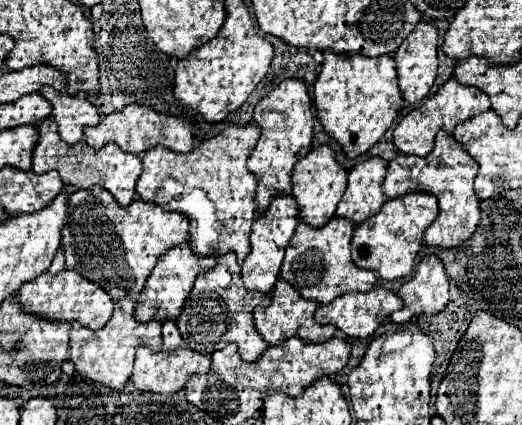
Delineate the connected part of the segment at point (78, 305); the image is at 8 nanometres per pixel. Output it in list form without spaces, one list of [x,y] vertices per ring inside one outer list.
[[[61,271],[59,275],[43,273],[35,281],[25,283],[19,291],[19,305],[25,313],[37,315],[47,321],[77,321],[87,329],[99,331],[113,315],[111,297],[95,283],[81,277],[77,271]]]

